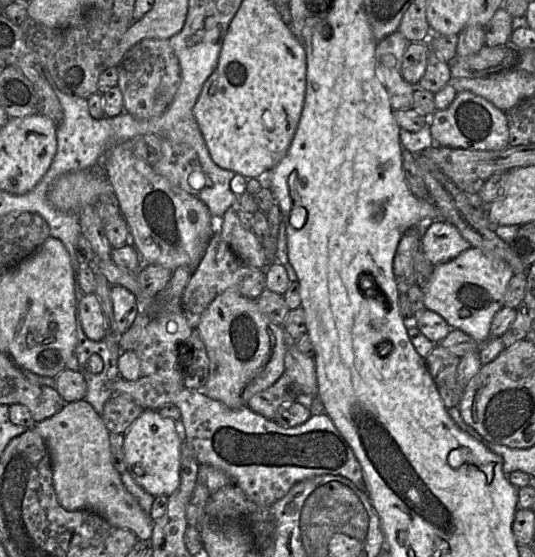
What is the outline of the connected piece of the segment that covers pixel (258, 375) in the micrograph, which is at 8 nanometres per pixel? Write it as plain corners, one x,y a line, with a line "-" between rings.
233,291
223,292
204,310
196,329
209,359
209,377
202,392
227,407
247,406
253,395
272,386
284,374
286,332
260,312
256,300

